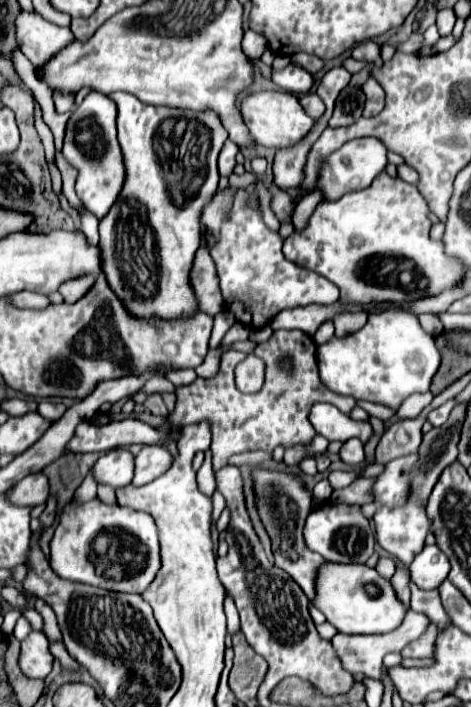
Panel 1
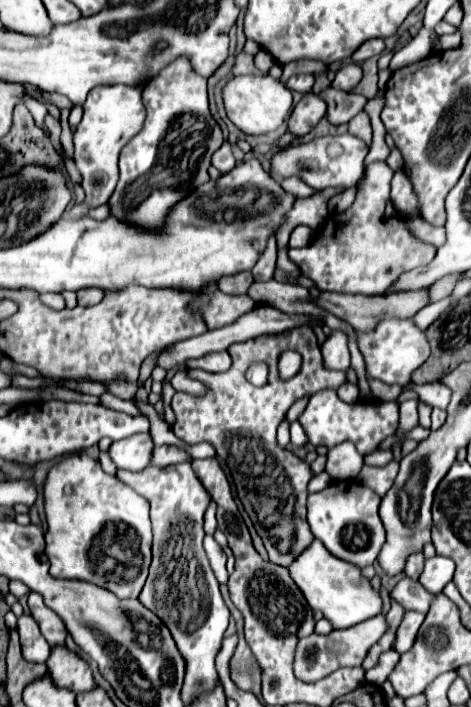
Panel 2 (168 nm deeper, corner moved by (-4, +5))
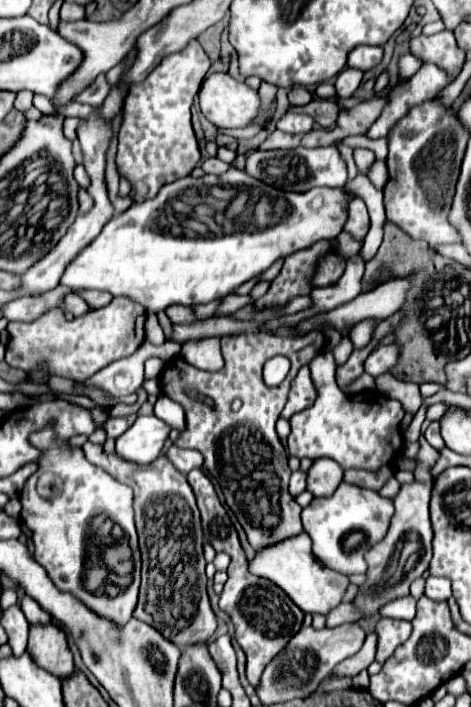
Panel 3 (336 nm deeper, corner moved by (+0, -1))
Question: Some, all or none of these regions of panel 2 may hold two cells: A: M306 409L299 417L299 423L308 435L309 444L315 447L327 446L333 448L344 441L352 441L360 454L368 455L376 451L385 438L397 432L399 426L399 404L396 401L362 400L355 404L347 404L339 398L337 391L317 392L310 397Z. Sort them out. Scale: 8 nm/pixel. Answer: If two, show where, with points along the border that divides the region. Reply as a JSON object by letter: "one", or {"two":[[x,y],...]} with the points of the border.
{"A":"one"}

